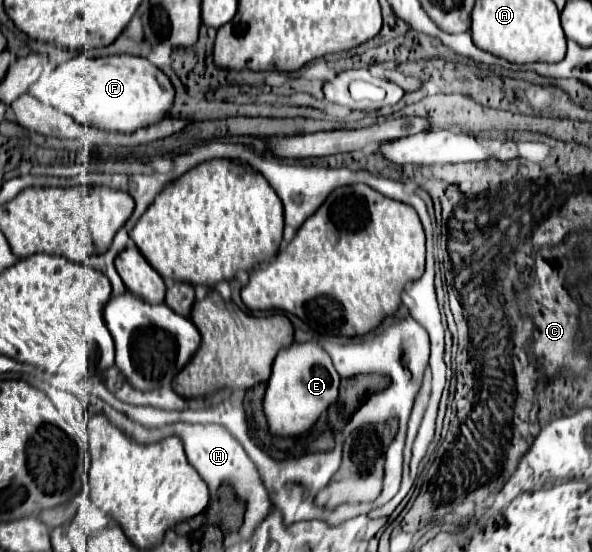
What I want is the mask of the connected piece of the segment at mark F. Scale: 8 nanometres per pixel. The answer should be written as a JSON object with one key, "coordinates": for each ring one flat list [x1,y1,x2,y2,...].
{"coordinates":[[130,54,104,58,76,56,56,66,50,76,42,76,28,92,84,126,112,132,134,132,146,124,154,124,164,118,174,102,174,88,168,76,154,68,146,58]]}

